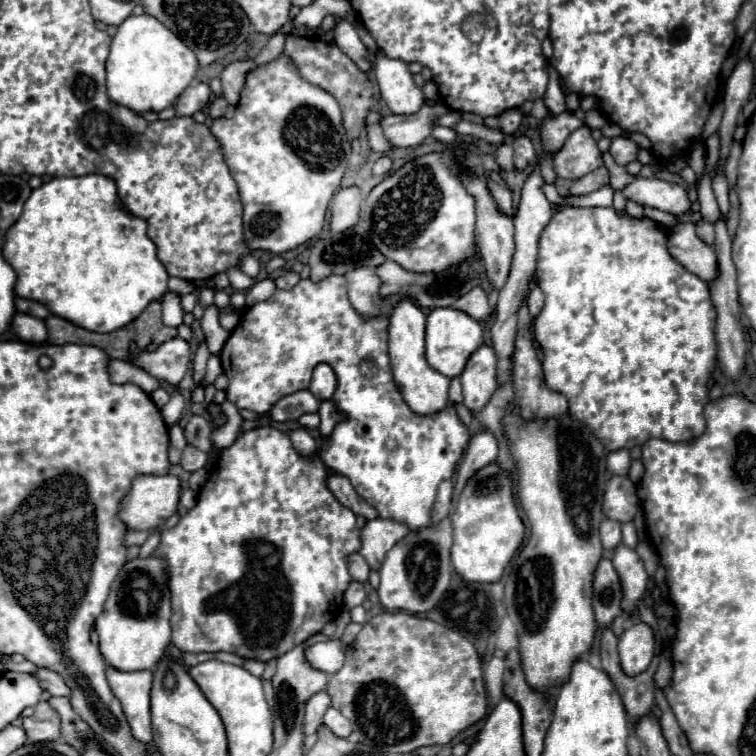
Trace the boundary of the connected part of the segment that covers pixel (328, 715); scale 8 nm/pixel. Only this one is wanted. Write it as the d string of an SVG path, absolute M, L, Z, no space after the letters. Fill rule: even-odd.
M329 708L329 710L325 712L323 724L325 724L335 736L339 736L339 738L347 738L347 736L351 734L351 724L349 724L349 720L347 720L339 710L335 710L335 708Z

